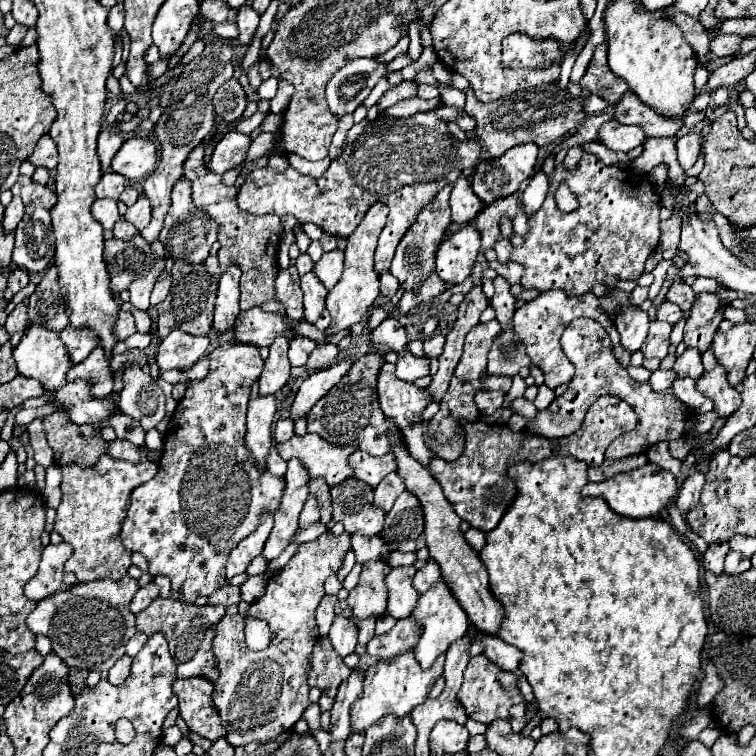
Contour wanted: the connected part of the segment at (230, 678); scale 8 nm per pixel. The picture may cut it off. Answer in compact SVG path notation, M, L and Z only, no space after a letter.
M346 532L342 536L324 534L314 542L300 544L292 560L270 578L266 594L252 602L248 610L248 616L264 620L270 626L272 644L266 652L247 648L240 614L224 616L216 624L212 652L220 678L212 698L226 728L226 738L232 746L246 746L250 742L268 742L276 738L284 730L290 730L310 704L310 652L320 638L316 608L324 596L324 580L342 566L348 550L350 536Z

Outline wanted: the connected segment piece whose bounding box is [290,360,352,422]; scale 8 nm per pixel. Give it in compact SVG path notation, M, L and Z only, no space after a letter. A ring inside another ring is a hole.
M344 360L344 362L340 362L340 364L332 364L330 368L316 370L314 374L310 374L310 376L302 382L302 386L300 386L300 390L298 390L296 398L294 398L294 404L292 404L292 410L290 410L290 420L296 422L296 420L300 420L300 416L308 416L310 408L312 408L334 384L338 384L338 382L342 380L342 376L350 370L350 366L352 366L352 362L350 362L350 360Z

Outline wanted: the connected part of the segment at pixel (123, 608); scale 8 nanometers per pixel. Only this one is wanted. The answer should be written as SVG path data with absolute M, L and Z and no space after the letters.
M130 576L122 580L100 580L90 584L76 584L70 590L56 592L38 602L34 612L26 618L34 634L44 634L52 642L52 650L72 668L110 670L118 658L124 656L124 646L136 634L136 616L128 604L138 590L138 582Z

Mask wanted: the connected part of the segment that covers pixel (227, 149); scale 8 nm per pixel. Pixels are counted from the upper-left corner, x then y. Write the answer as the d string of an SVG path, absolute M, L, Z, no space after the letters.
M230 130L216 144L212 158L210 158L210 164L208 164L208 170L212 170L214 174L224 174L226 170L240 166L246 158L248 148L250 148L250 138L246 134Z

